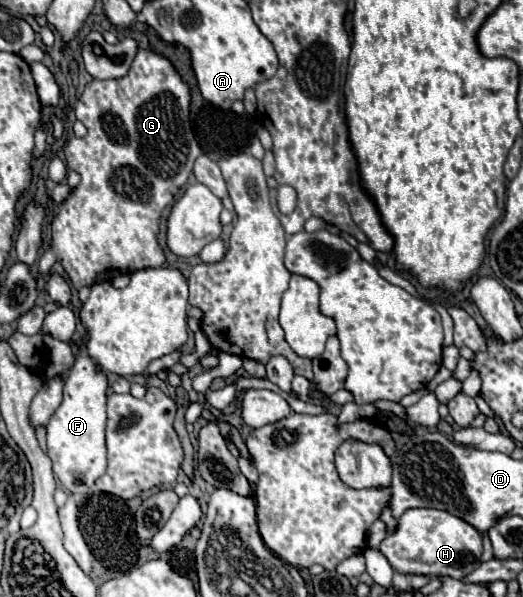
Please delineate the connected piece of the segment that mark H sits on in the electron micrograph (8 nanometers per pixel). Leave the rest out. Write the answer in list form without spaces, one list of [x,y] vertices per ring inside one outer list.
[[[407,509],[399,517],[399,525],[395,533],[389,533],[383,543],[379,545],[379,551],[389,559],[389,563],[399,573],[423,573],[423,575],[449,575],[455,579],[463,579],[463,575],[471,573],[483,553],[481,533],[475,531],[469,523],[463,519],[439,511],[439,509]]]

